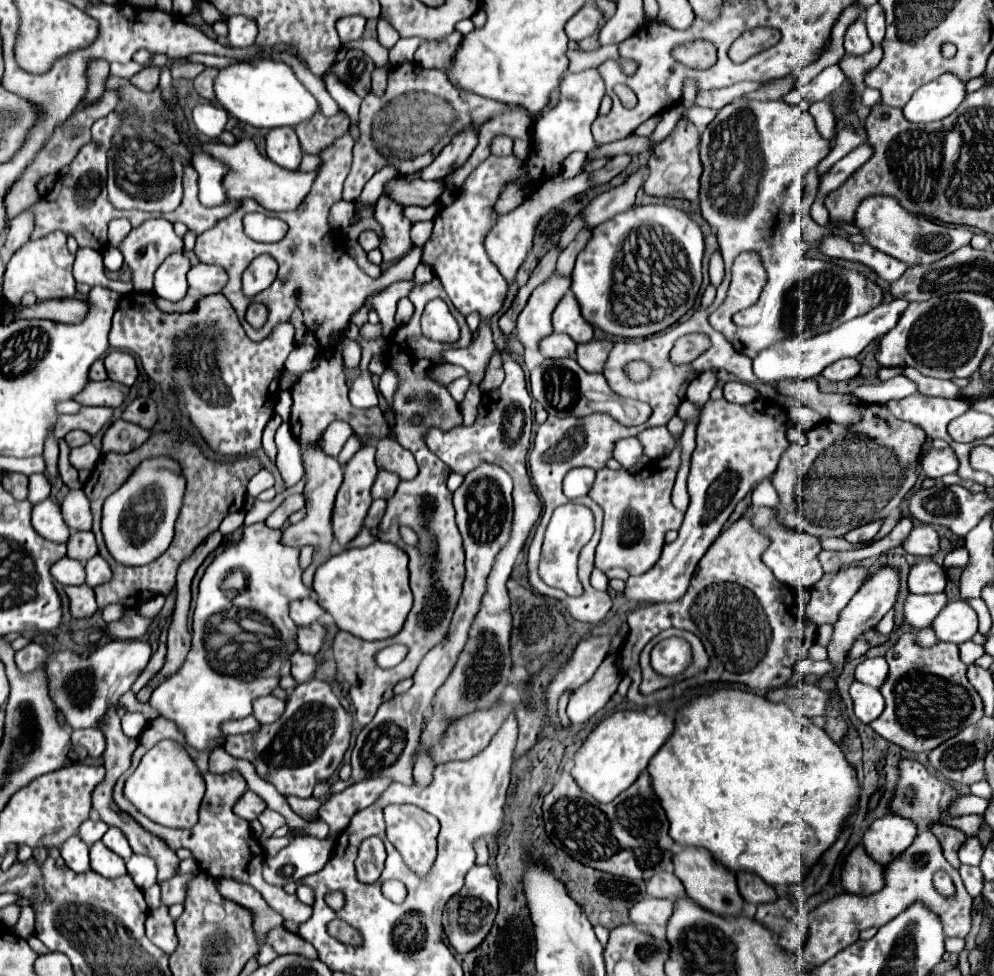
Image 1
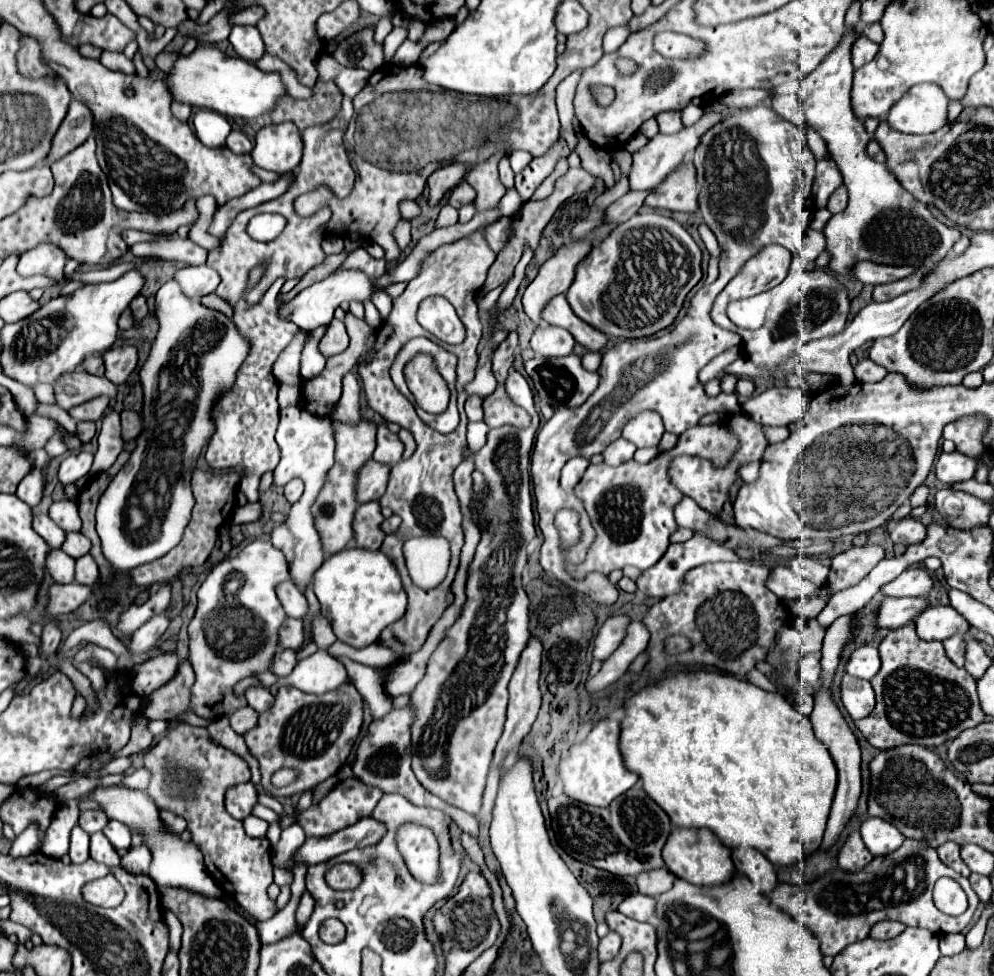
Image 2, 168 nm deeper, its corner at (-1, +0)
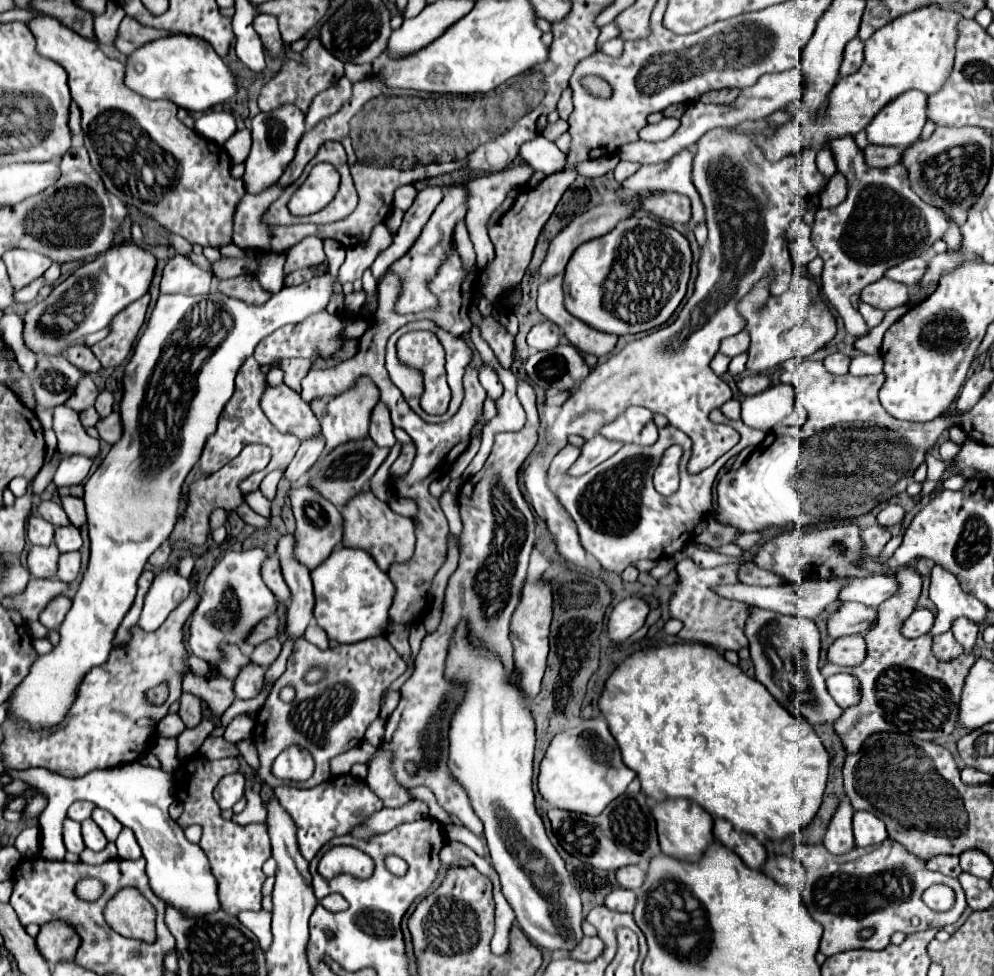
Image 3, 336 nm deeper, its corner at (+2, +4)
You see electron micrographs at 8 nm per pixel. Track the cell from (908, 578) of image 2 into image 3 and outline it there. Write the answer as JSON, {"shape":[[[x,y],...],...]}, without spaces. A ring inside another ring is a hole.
{"shape":[[[870,576],[870,578],[862,578],[862,580],[852,580],[850,584],[846,584],[840,592],[840,600],[844,602],[862,602],[868,606],[880,606],[884,600],[888,600],[888,596],[892,596],[892,592],[896,592],[896,588],[900,588],[900,584],[896,584],[896,576]]]}

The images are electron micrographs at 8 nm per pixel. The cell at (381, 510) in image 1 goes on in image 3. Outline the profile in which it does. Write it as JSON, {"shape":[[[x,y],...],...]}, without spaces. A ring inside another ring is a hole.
{"shape":[[[362,492],[354,496],[344,508],[344,540],[342,544],[348,548],[360,548],[372,554],[378,566],[386,572],[392,562],[406,562],[414,552],[414,528],[412,520],[394,514],[386,502],[380,502],[372,492]]]}

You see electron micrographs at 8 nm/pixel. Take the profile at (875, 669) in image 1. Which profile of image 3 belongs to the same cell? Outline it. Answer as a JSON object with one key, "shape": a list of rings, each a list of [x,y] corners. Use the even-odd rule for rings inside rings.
{"shape":[[[856,634],[856,636],[842,636],[834,640],[828,648],[828,662],[838,664],[842,668],[846,666],[856,666],[862,664],[866,656],[866,640]]]}

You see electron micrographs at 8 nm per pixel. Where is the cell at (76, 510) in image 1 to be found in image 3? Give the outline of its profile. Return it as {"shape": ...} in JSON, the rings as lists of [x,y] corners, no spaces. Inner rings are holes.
{"shape":[[[54,500],[40,502],[38,514],[40,514],[44,520],[48,520],[50,524],[54,524],[54,526],[66,526],[66,524],[70,524],[66,512],[64,512],[62,506],[60,506],[58,502],[54,502]]]}

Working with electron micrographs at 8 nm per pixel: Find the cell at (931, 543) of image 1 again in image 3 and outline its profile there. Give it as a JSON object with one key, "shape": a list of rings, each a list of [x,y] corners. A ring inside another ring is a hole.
{"shape":[[[888,504],[888,506],[884,506],[884,508],[880,510],[880,514],[878,514],[878,524],[884,526],[884,528],[890,528],[890,526],[902,524],[902,522],[904,522],[904,516],[906,516],[906,512],[904,512],[902,506],[896,506],[896,504],[892,506],[892,504]]]}

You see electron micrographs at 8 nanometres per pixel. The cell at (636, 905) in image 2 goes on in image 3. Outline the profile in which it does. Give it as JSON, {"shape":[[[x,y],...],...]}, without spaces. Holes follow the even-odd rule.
{"shape":[[[618,888],[618,890],[612,890],[608,896],[606,896],[606,902],[604,902],[610,910],[616,910],[616,912],[634,912],[634,906],[636,906],[636,894],[632,890],[624,890],[624,888]]]}

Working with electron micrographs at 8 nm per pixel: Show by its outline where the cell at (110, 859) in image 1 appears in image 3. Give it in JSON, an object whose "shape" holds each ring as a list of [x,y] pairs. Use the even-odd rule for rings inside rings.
{"shape":[[[84,820],[84,822],[82,822],[82,838],[84,838],[86,848],[90,848],[90,850],[94,850],[94,852],[104,850],[106,844],[108,844],[108,840],[102,836],[100,828],[98,828],[92,820]]]}

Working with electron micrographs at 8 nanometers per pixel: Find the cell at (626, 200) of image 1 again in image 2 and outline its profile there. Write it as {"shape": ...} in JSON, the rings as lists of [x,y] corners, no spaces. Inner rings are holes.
{"shape":[[[709,110],[709,112],[705,112],[705,114],[699,118],[699,122],[693,124],[691,128],[683,128],[683,130],[679,130],[677,134],[671,134],[671,136],[667,136],[667,134],[657,134],[655,138],[651,138],[647,146],[643,146],[641,150],[637,150],[637,152],[633,154],[633,168],[631,168],[631,176],[629,176],[631,190],[649,190],[649,188],[659,186],[659,184],[667,178],[667,174],[675,172],[681,164],[687,162],[689,154],[691,154],[691,152],[697,148],[697,144],[701,142],[701,136],[703,136],[709,128],[713,128],[719,120],[723,120],[725,116],[727,116],[727,112]]]}

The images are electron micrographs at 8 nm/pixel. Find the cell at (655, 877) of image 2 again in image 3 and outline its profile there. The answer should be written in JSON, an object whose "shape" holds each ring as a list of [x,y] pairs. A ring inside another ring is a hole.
{"shape":[[[624,866],[624,868],[616,870],[616,878],[618,878],[622,888],[638,890],[640,884],[644,884],[644,872],[646,870],[640,866]]]}

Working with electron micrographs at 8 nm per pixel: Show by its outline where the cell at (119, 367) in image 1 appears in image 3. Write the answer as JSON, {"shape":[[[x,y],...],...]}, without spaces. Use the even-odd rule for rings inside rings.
{"shape":[[[144,294],[140,300],[132,302],[128,308],[116,314],[110,324],[112,326],[110,336],[92,346],[92,352],[100,360],[102,368],[116,368],[128,358],[132,350],[132,342],[136,340],[144,324],[148,302],[150,302],[150,296]]]}

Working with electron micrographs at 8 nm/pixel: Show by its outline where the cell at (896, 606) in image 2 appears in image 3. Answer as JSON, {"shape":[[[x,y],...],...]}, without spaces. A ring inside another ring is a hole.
{"shape":[[[848,602],[828,618],[828,634],[832,640],[848,634],[864,634],[876,622],[878,608],[868,608],[864,604]]]}

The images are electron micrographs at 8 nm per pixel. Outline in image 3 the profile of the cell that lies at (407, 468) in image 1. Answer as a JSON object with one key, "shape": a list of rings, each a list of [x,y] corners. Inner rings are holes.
{"shape":[[[378,402],[376,408],[372,410],[370,438],[380,448],[392,448],[396,444],[396,438],[394,438],[392,430],[394,430],[394,426],[392,426],[392,420],[390,420],[390,412],[388,412],[388,408],[384,408],[382,402]]]}

